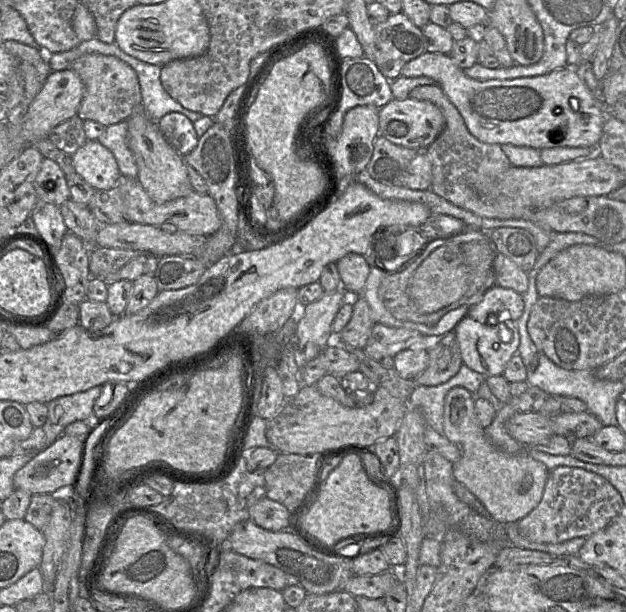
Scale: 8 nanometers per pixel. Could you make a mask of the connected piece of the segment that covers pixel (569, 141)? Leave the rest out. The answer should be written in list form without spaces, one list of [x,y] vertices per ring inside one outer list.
[[[424,52],[407,62],[402,67],[400,76],[425,76],[433,79],[458,110],[469,132],[481,142],[488,144],[509,143],[539,150],[552,147],[595,147],[602,136],[603,125],[610,111],[602,98],[602,81],[600,98],[584,84],[578,70],[570,67],[557,69],[542,76],[479,81],[469,78],[448,54]]]

